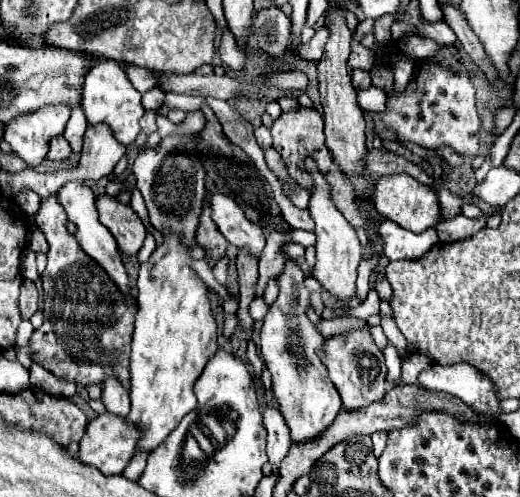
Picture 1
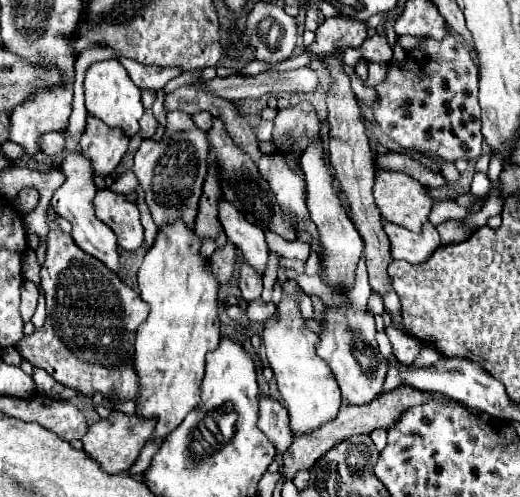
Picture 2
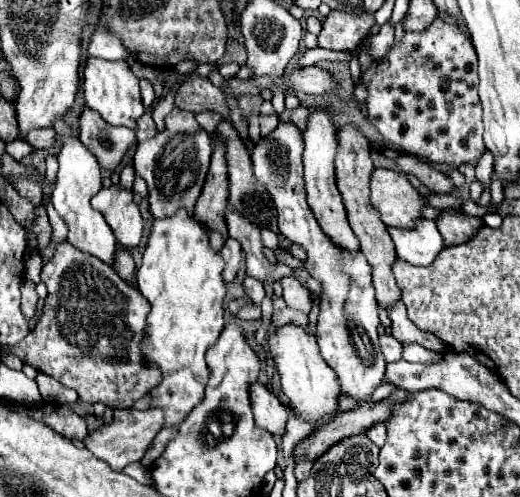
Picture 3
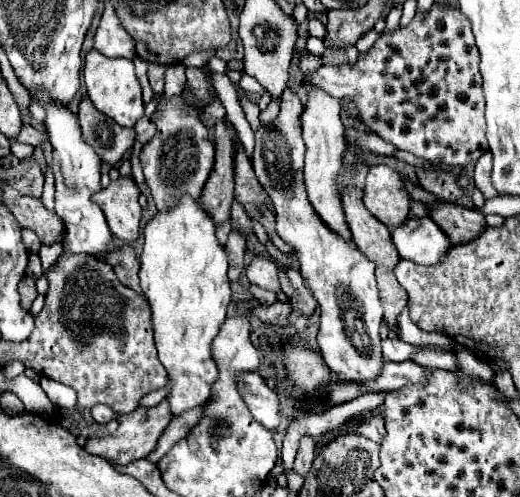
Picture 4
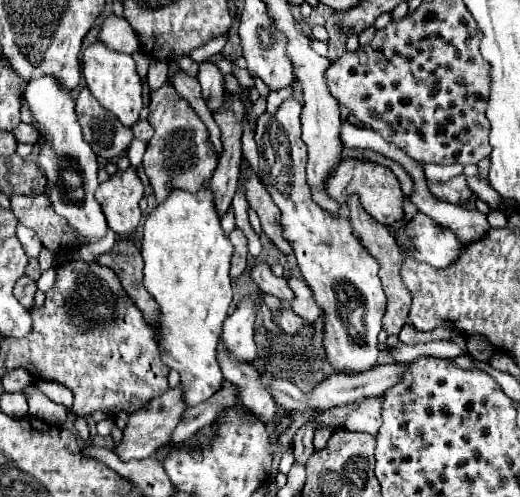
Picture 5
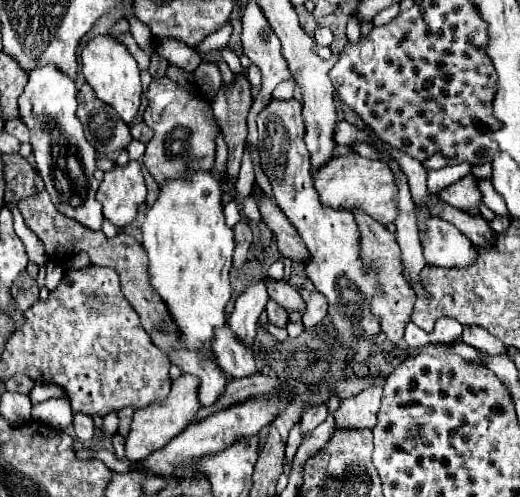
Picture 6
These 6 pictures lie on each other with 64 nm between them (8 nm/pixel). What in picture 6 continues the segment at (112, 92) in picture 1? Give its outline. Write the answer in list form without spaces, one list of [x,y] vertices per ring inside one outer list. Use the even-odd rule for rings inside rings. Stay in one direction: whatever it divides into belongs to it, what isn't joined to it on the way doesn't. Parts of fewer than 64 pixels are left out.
[[[108,34],[106,36],[94,36],[82,48],[80,60],[82,60],[82,74],[84,74],[86,82],[92,86],[92,90],[96,92],[96,96],[102,102],[110,104],[120,114],[120,118],[128,124],[138,114],[140,98],[142,98],[140,68],[138,68],[138,62],[128,52],[128,48]]]

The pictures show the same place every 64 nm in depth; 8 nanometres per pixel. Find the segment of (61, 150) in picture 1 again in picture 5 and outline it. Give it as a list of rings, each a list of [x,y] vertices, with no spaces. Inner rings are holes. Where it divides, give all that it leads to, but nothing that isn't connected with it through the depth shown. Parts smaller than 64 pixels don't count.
[[[24,122],[18,124],[18,128],[14,128],[12,134],[14,134],[16,140],[22,142],[22,144],[36,144],[36,142],[38,142],[38,132],[34,130],[34,126],[24,124]]]

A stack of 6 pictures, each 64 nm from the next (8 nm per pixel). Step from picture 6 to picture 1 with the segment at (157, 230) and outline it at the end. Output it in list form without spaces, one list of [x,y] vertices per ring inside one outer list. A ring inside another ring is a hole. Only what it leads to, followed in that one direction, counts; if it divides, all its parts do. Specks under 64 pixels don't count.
[[[166,234],[162,244],[152,252],[150,260],[140,266],[138,272],[138,316],[132,338],[132,354],[130,354],[130,400],[132,410],[128,420],[144,430],[144,436],[138,442],[138,450],[154,450],[164,438],[180,424],[180,420],[196,408],[194,384],[202,374],[208,358],[218,350],[216,344],[216,320],[210,306],[210,290],[204,280],[190,268],[192,244],[182,244],[180,234]]]

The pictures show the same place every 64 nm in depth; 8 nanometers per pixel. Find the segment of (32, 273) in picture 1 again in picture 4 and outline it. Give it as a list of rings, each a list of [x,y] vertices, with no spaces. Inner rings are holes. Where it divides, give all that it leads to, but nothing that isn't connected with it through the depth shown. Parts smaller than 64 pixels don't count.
[[[30,254],[30,262],[28,262],[28,268],[26,268],[26,276],[38,280],[42,274],[44,274],[44,270],[42,270],[42,266],[40,266],[38,254]]]

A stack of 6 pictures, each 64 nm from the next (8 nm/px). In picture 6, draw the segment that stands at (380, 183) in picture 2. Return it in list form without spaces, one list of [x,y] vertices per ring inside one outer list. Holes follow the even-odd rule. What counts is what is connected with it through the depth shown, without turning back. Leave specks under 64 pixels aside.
[[[356,152],[334,156],[326,162],[326,166],[318,168],[314,174],[314,186],[320,194],[320,202],[334,210],[364,210],[380,224],[392,224],[396,220],[396,186],[392,170],[382,160],[368,160],[358,156]]]

